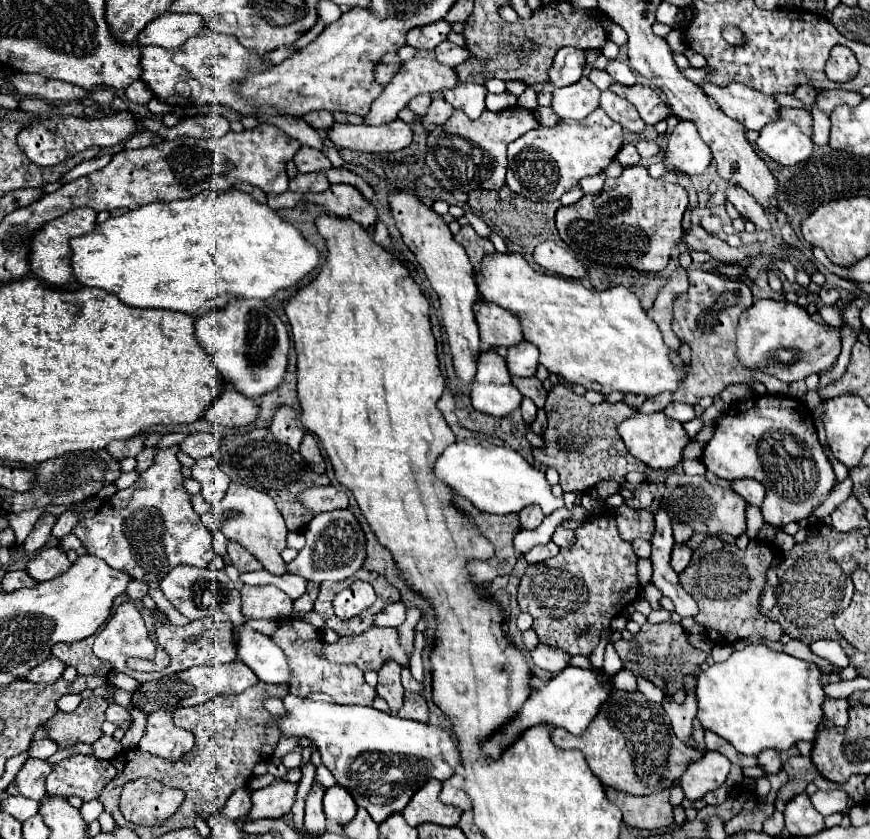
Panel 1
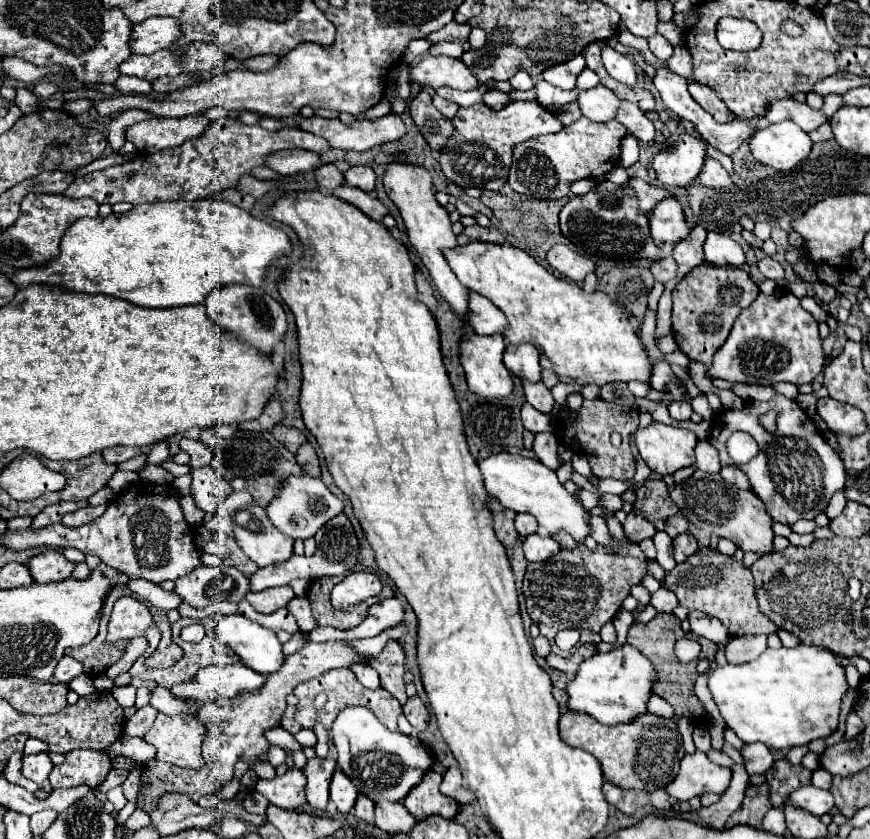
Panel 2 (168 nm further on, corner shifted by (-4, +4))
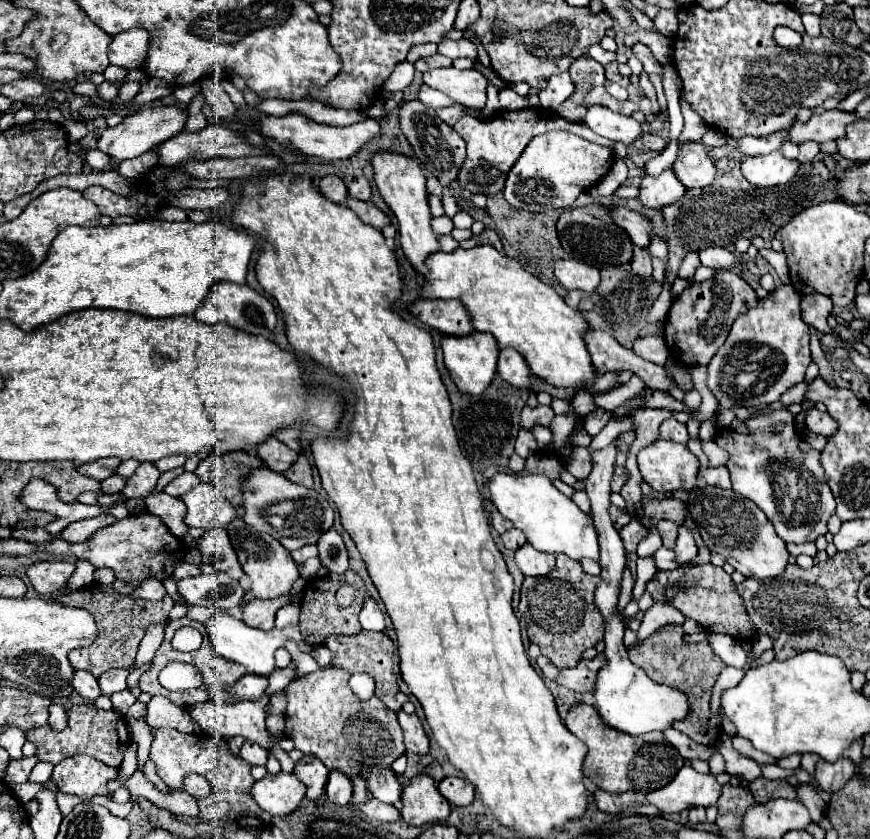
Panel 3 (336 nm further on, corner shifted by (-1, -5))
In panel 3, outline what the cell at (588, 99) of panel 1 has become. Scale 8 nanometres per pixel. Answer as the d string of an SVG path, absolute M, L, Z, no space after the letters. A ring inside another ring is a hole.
M592 104L588 108L584 122L592 132L596 132L608 140L624 142L626 146L632 144L642 134L642 124L638 124L632 116L612 112L600 104Z

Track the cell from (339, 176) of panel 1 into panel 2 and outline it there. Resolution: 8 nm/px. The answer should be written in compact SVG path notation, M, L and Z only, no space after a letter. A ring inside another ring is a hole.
M351 167L345 171L345 183L369 193L375 189L375 173L371 167Z

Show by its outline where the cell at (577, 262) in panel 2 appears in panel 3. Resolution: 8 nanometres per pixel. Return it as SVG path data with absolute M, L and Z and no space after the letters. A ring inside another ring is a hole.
M558 260L554 264L554 276L566 290L592 292L600 282L598 268L578 260Z

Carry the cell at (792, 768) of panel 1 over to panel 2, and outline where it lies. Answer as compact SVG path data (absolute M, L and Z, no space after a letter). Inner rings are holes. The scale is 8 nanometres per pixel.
M781 759L775 761L773 767L765 773L765 781L769 785L769 799L773 807L781 807L791 791L811 783L811 771Z

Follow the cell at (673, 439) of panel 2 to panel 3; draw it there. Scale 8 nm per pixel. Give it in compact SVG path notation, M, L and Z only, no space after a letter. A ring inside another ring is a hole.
M658 438L638 454L638 468L656 492L672 492L678 488L692 490L700 460L688 450L686 444L676 444Z

